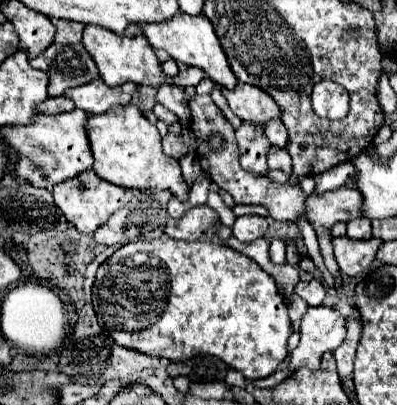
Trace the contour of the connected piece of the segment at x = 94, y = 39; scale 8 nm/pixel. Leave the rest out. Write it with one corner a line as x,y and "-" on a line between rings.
135,23
127,25
127,29
123,33
105,31
105,27
85,27
83,47
97,63
99,77
109,87
117,87
117,85
127,83
127,81
133,81
135,85
151,85
155,89
159,89
165,83
171,83
177,87
189,87
189,85
197,87
201,83
201,79
205,77
205,73
199,71
197,67
183,67
175,79
165,77
165,73
161,71
161,63
155,57
153,47
149,47
149,41
145,39
145,35
141,35
141,29

